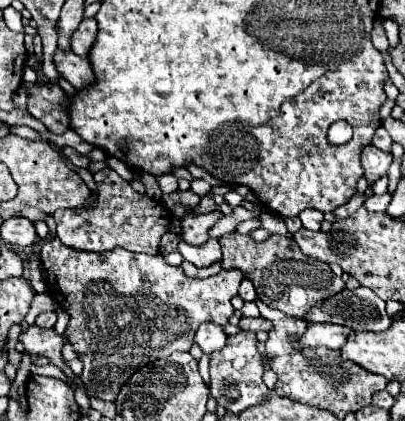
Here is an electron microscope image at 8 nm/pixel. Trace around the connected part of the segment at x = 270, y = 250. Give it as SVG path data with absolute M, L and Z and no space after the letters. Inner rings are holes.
M228 233L220 237L222 247L222 269L240 269L246 279L252 281L256 295L262 303L284 311L292 317L304 317L304 313L318 301L340 293L344 281L332 273L332 269L304 253L294 239L272 235L268 241L258 243L252 237L242 237L240 233Z

